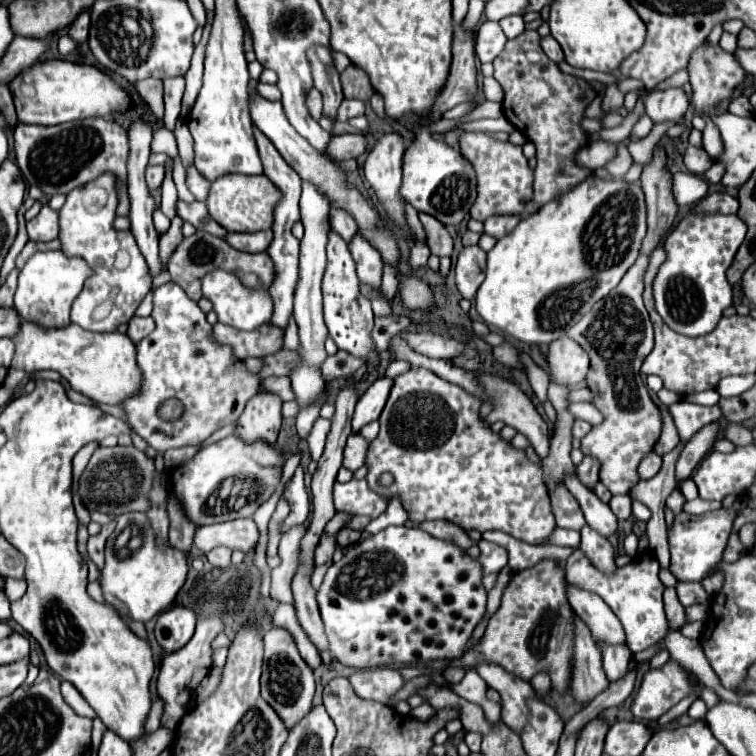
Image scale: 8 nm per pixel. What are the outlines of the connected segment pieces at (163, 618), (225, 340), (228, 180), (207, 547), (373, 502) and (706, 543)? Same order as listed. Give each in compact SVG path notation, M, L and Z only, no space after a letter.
M169 607L163 611L155 625L155 639L167 651L173 653L189 643L195 631L195 613L187 607Z
M215 323L213 325L213 339L219 345L229 345L235 353L235 357L247 359L247 357L265 357L265 355L273 355L283 347L283 335L279 329L271 327L269 323L265 323L263 327L247 333L247 331L237 331L229 325L221 325Z
M221 175L211 183L205 205L209 215L227 231L261 231L271 229L273 209L279 199L281 193L265 175Z
M247 517L247 519L233 519L217 525L197 527L193 545L203 553L209 553L219 545L249 551L257 543L257 539L259 539L257 525L251 517Z
M351 479L347 483L335 483L333 487L335 509L349 515L367 515L371 519L385 513L389 501L373 493L365 479Z
M739 497L731 509L719 509L719 511L711 511L705 515L689 515L689 513L681 513L675 517L673 521L673 529L669 531L669 549L671 549L671 573L677 577L679 582L698 581L707 575L709 569L715 569L721 563L721 557L725 546L732 531L732 526L737 512L747 506L747 497Z

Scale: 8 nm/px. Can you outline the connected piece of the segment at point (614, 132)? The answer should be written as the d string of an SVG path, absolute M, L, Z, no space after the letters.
M638 99L632 113L629 113L625 120L618 126L609 129L602 129L599 133L589 135L589 143L603 139L613 142L622 142L629 138L635 123L645 113L643 99Z

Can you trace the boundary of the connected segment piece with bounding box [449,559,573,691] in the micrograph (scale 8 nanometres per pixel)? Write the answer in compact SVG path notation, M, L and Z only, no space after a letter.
M553 559L537 563L533 569L513 573L501 597L499 611L489 619L487 629L473 651L453 660L449 667L497 663L507 673L529 681L535 673L547 669L555 689L565 691L571 679L573 653L573 609L565 595L565 577Z

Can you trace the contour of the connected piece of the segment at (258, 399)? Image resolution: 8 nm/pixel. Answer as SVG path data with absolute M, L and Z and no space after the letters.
M257 393L235 423L235 435L245 443L277 443L281 427L281 399L273 393Z

